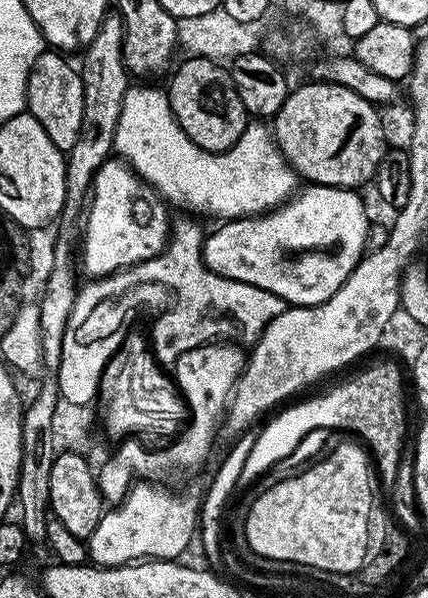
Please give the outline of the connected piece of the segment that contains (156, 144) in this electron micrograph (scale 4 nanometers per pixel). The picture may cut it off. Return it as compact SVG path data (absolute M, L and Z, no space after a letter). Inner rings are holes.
M130 85L129 91L123 96L123 108L119 112L113 145L116 153L132 166L133 173L148 182L170 207L178 206L193 214L218 214L218 219L228 220L266 213L293 197L299 186L298 175L281 154L272 129L264 121L250 121L243 136L231 149L216 154L199 148L199 144L195 144L195 140L183 132L179 120L173 115L168 93L153 86L156 85Z

